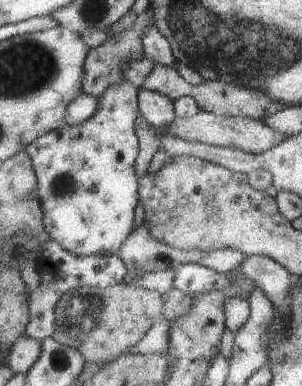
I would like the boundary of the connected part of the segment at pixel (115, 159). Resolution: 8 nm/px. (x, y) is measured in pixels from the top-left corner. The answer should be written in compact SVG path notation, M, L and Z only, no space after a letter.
M130 80L112 85L100 97L101 104L94 117L80 125L66 125L58 131L47 133L27 147L39 176L46 229L52 239L77 256L118 256L135 232L136 207L141 204L141 183L136 171L141 150L141 141L136 131L136 119L143 115L141 90Z

